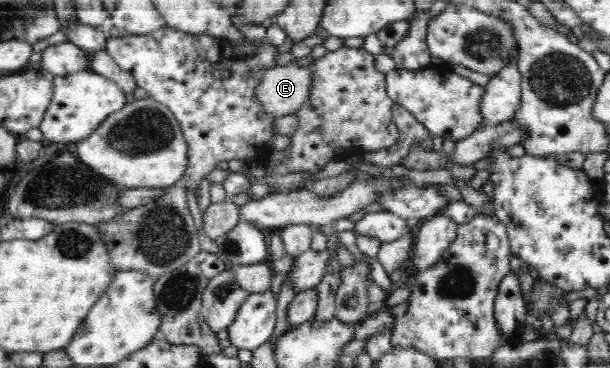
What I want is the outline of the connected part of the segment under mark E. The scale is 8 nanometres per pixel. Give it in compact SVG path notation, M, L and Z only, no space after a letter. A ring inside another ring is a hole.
M293 63L268 69L257 86L256 97L261 109L276 117L295 113L312 90L313 71Z

